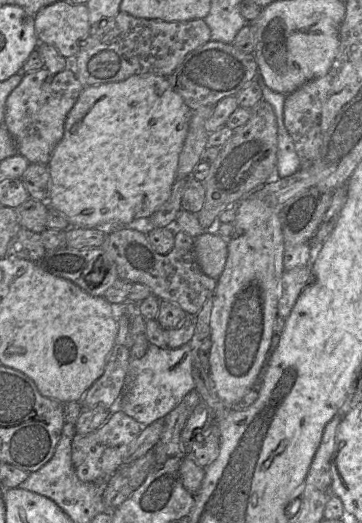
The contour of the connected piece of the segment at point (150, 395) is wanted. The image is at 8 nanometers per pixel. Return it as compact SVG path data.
M190 343L178 348L160 348L149 344L142 357L135 358L130 355L123 394L111 405L110 414L121 410L142 426L165 417L189 391L195 388L192 377L193 351Z

